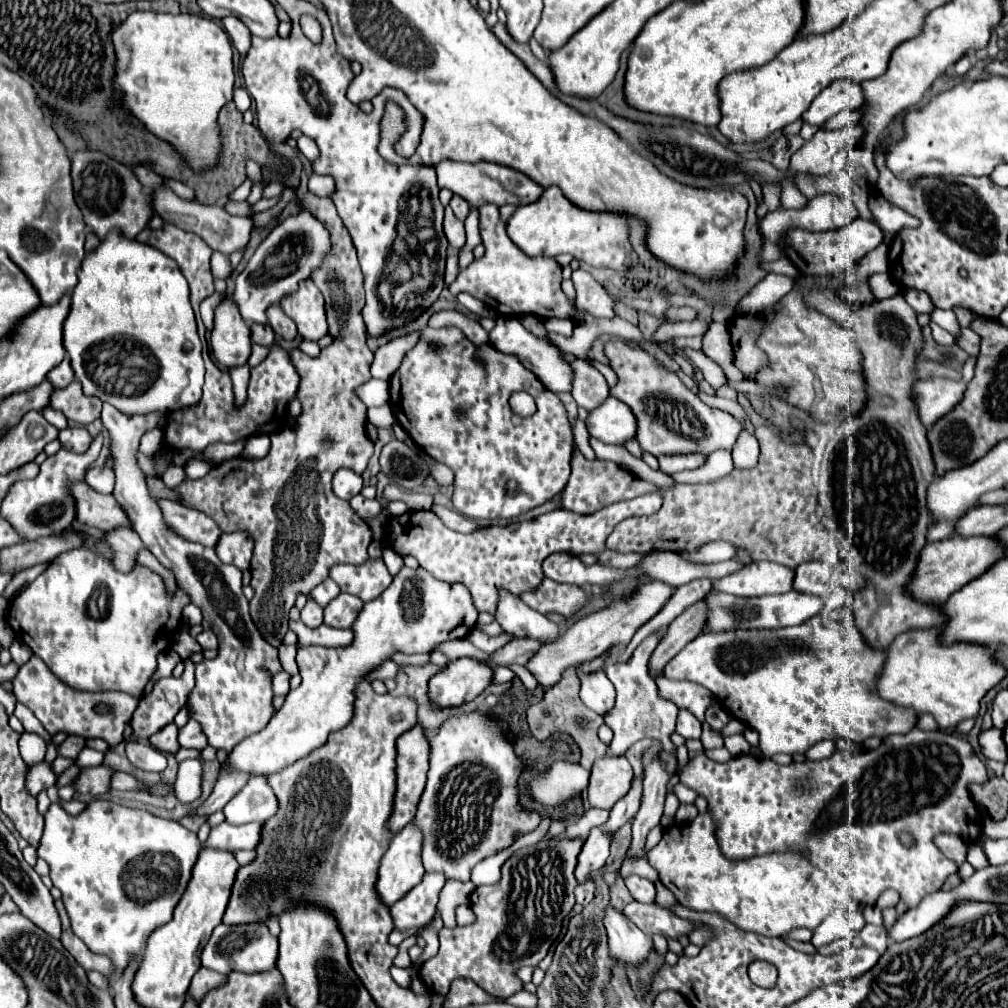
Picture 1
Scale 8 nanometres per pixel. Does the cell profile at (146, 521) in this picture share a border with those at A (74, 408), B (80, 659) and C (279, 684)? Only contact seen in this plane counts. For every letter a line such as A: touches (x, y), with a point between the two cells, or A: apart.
A: touches (100, 410)
B: touches (186, 593)
C: touches (271, 681)

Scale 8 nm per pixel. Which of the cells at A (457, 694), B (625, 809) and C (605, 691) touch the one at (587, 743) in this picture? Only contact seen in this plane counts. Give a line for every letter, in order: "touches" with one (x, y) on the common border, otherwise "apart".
A: apart
B: apart
C: touches (579, 695)

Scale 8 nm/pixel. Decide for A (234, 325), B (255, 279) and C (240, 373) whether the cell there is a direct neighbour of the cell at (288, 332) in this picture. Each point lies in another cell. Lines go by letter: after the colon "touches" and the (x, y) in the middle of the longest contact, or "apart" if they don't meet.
A: apart
B: touches (267, 311)
C: apart

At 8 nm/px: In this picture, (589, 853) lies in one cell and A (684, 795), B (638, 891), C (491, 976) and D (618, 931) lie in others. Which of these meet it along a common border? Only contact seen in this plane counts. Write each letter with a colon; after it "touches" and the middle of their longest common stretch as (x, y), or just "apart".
A: apart
B: apart
C: touches (576, 863)
D: apart

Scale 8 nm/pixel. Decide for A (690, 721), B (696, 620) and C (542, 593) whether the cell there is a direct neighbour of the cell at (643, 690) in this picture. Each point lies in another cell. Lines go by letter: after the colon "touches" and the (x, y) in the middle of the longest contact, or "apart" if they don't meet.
A: touches (676, 720)
B: touches (649, 656)
C: apart

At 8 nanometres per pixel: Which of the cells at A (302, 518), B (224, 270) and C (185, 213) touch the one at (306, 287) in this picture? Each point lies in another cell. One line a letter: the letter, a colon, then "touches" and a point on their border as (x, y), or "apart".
A: touches (325, 303)
B: apart
C: apart

